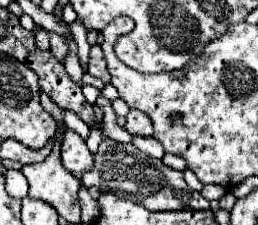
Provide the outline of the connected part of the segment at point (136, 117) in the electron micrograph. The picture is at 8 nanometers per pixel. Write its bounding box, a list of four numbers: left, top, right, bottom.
[124,110,152,136]

